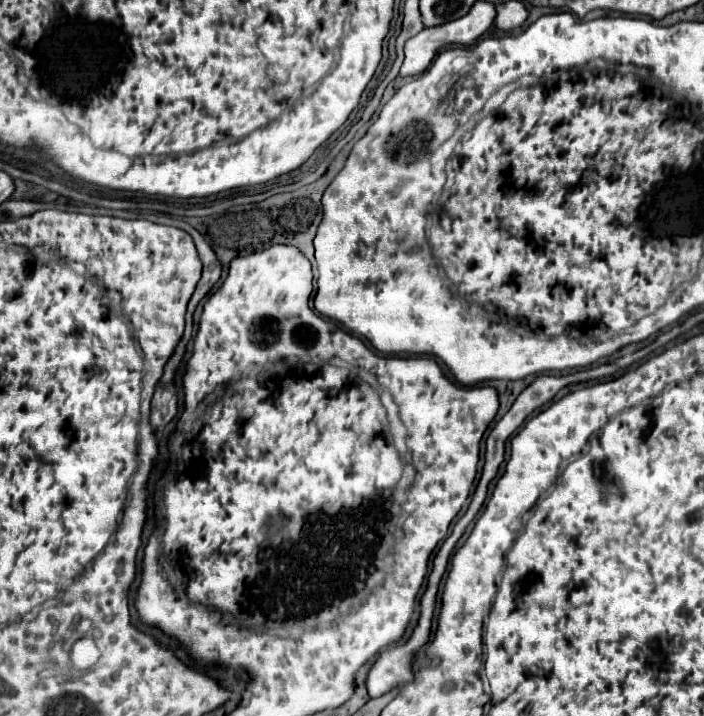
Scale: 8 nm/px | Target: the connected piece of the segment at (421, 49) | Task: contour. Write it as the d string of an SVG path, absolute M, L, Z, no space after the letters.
M475 2L473 10L469 10L463 18L457 18L457 20L441 24L441 26L423 28L417 36L407 40L407 44L405 44L405 62L401 66L401 76L419 76L421 72L425 72L429 68L431 60L435 58L435 52L443 46L449 46L449 44L469 46L469 44L473 44L485 30L489 30L489 26L493 24L493 18L495 18L495 6L493 4Z

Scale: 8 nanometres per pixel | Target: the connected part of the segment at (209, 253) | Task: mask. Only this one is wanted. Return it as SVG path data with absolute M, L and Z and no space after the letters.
M199 250L199 258L203 262L203 276L189 300L189 310L195 310L197 302L213 288L213 284L219 280L221 276L221 264L219 260L215 258L215 252L213 250Z

